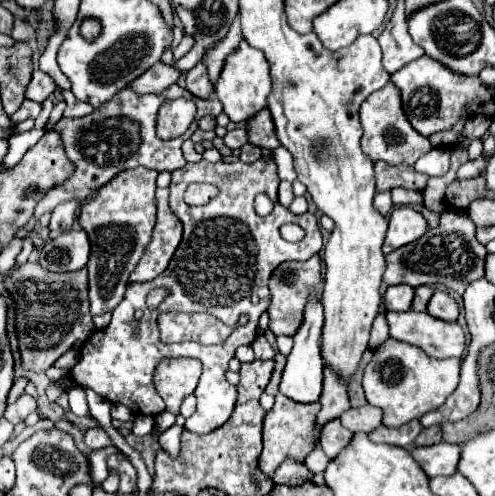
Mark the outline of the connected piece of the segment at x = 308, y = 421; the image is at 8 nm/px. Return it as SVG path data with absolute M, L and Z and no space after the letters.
M284 394L276 396L276 404L270 412L266 412L264 416L264 430L262 430L262 452L258 458L258 468L262 470L262 474L272 480L276 468L288 458L294 456L296 460L302 460L312 448L314 448L314 416L318 414L320 404L312 402L312 404L300 404L290 400Z

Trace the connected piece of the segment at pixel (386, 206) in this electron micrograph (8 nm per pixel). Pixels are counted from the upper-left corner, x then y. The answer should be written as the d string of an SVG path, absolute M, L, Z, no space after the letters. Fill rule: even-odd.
M382 191L378 192L376 196L374 196L374 206L378 208L378 212L382 212L384 216L392 210L392 199L391 199L391 192L390 191Z

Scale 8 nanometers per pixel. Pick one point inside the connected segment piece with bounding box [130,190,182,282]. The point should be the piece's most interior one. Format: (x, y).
(167, 233)

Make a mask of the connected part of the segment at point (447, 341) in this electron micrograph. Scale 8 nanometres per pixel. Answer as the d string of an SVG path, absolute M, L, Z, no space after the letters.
M386 312L390 336L418 346L430 358L460 358L466 338L458 322L442 322L428 312Z

